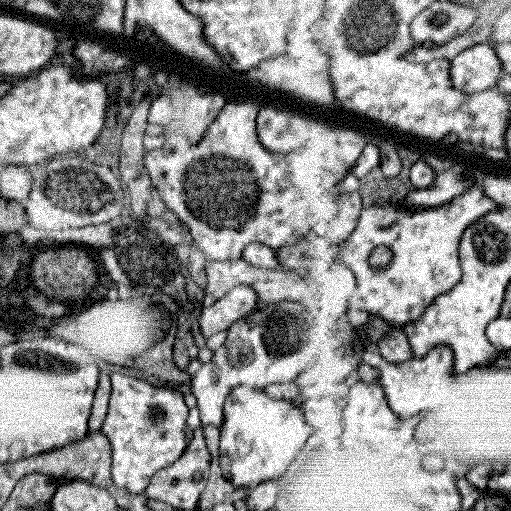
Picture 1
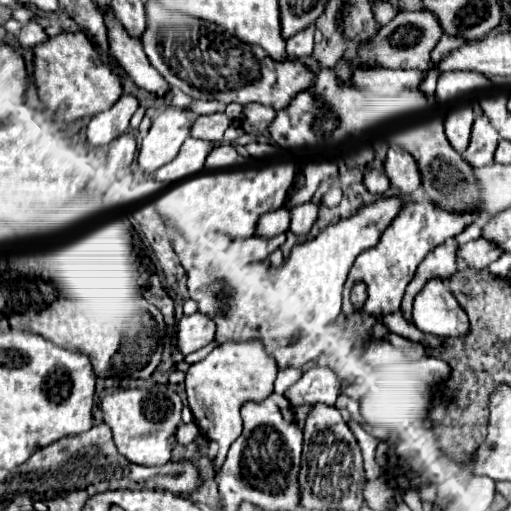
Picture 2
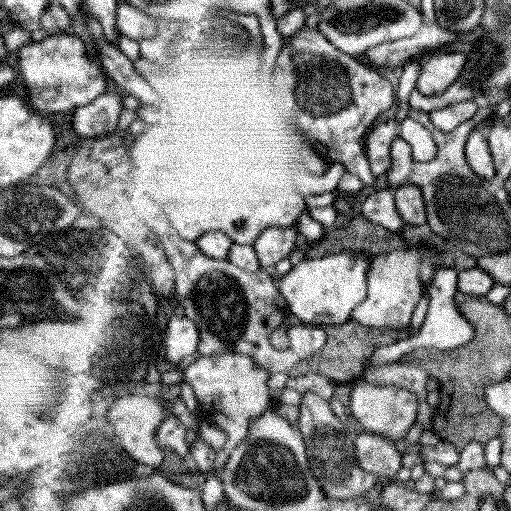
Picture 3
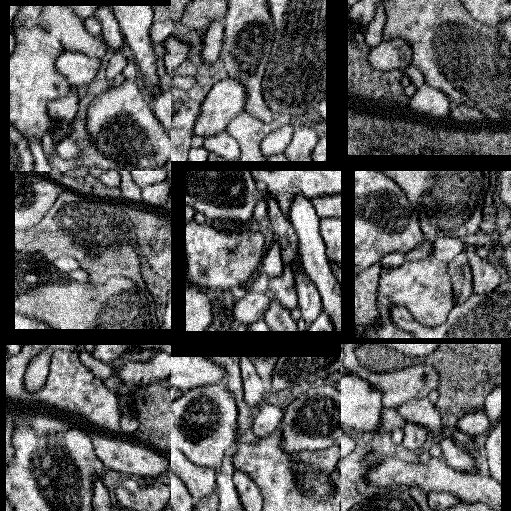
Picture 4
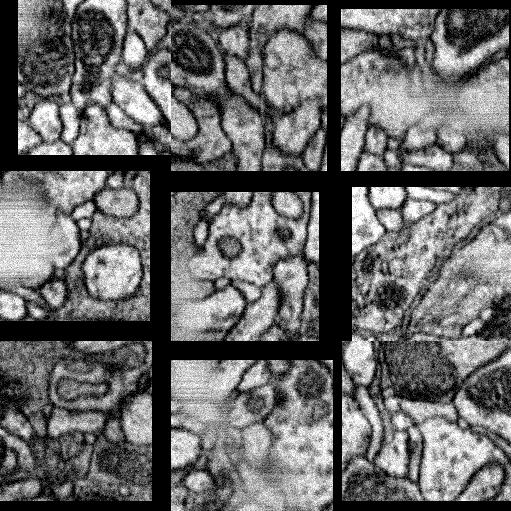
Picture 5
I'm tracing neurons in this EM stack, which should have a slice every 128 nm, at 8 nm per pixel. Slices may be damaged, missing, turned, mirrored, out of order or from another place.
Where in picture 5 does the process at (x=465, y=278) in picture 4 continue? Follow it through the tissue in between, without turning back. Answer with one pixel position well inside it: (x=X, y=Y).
(x=414, y=450)

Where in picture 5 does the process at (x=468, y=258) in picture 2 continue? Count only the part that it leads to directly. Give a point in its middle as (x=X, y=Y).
(x=54, y=292)

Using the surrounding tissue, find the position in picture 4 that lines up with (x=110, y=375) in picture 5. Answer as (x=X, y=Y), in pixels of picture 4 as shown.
(x=376, y=364)

